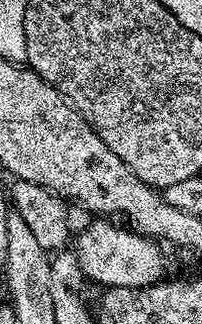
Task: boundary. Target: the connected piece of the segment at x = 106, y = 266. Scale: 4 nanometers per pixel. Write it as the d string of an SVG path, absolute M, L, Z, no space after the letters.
M99 217L91 222L95 223L89 224L73 239L73 250L79 259L79 267L88 280L103 283L104 288L148 287L150 283L158 283L164 278L164 248L156 240L132 231L130 226L120 225L107 217Z

